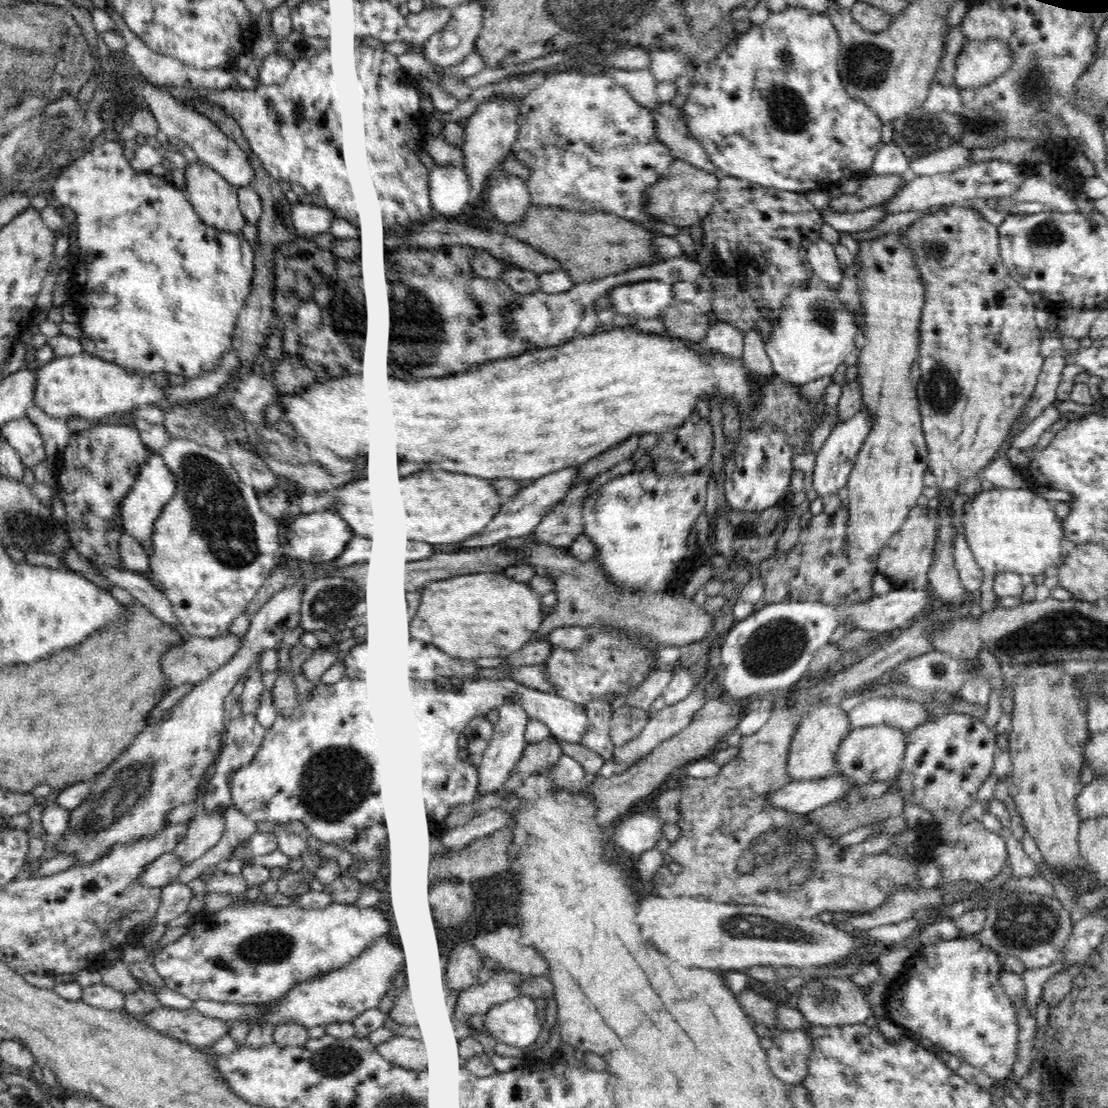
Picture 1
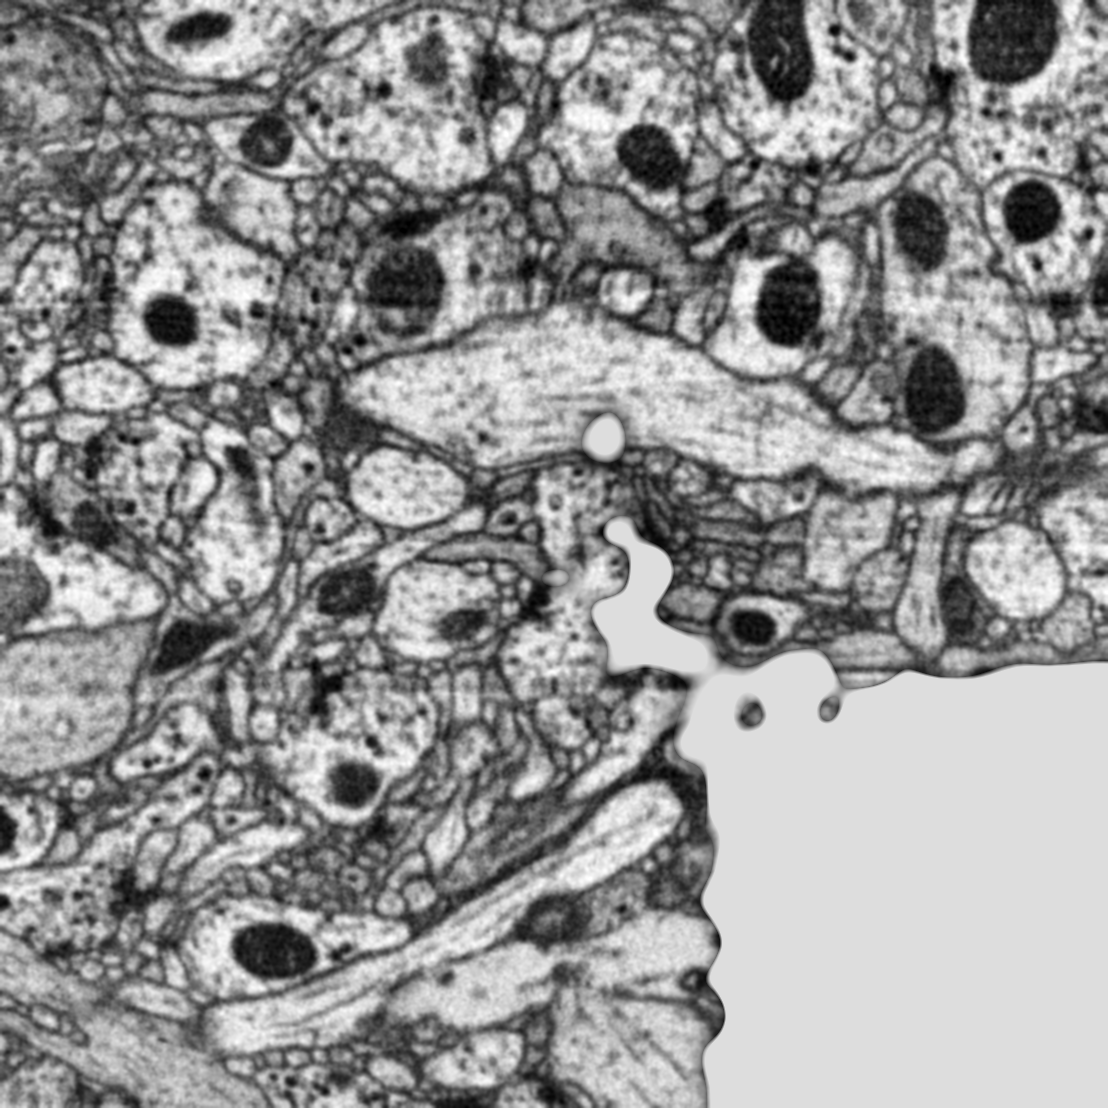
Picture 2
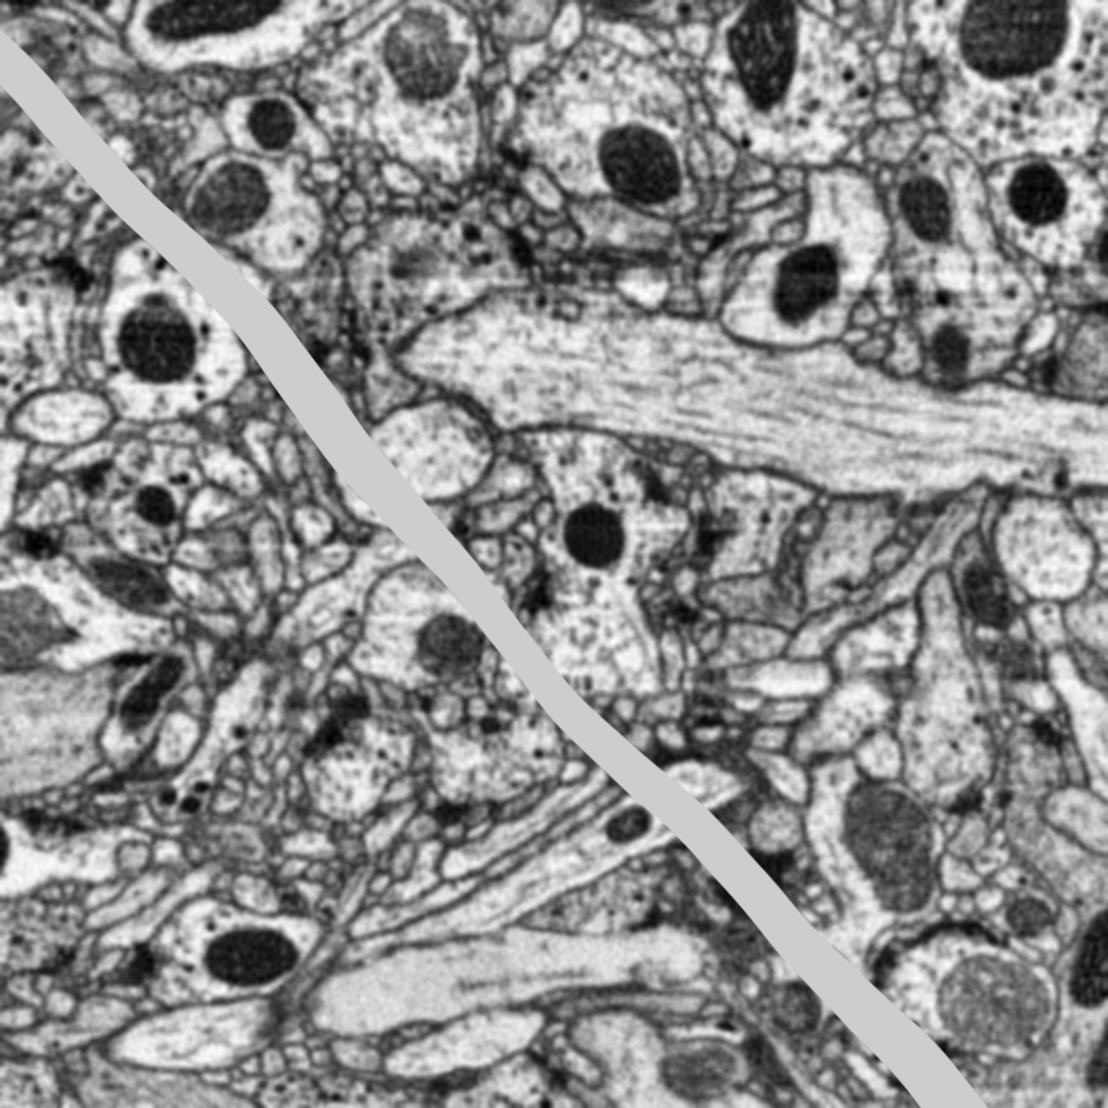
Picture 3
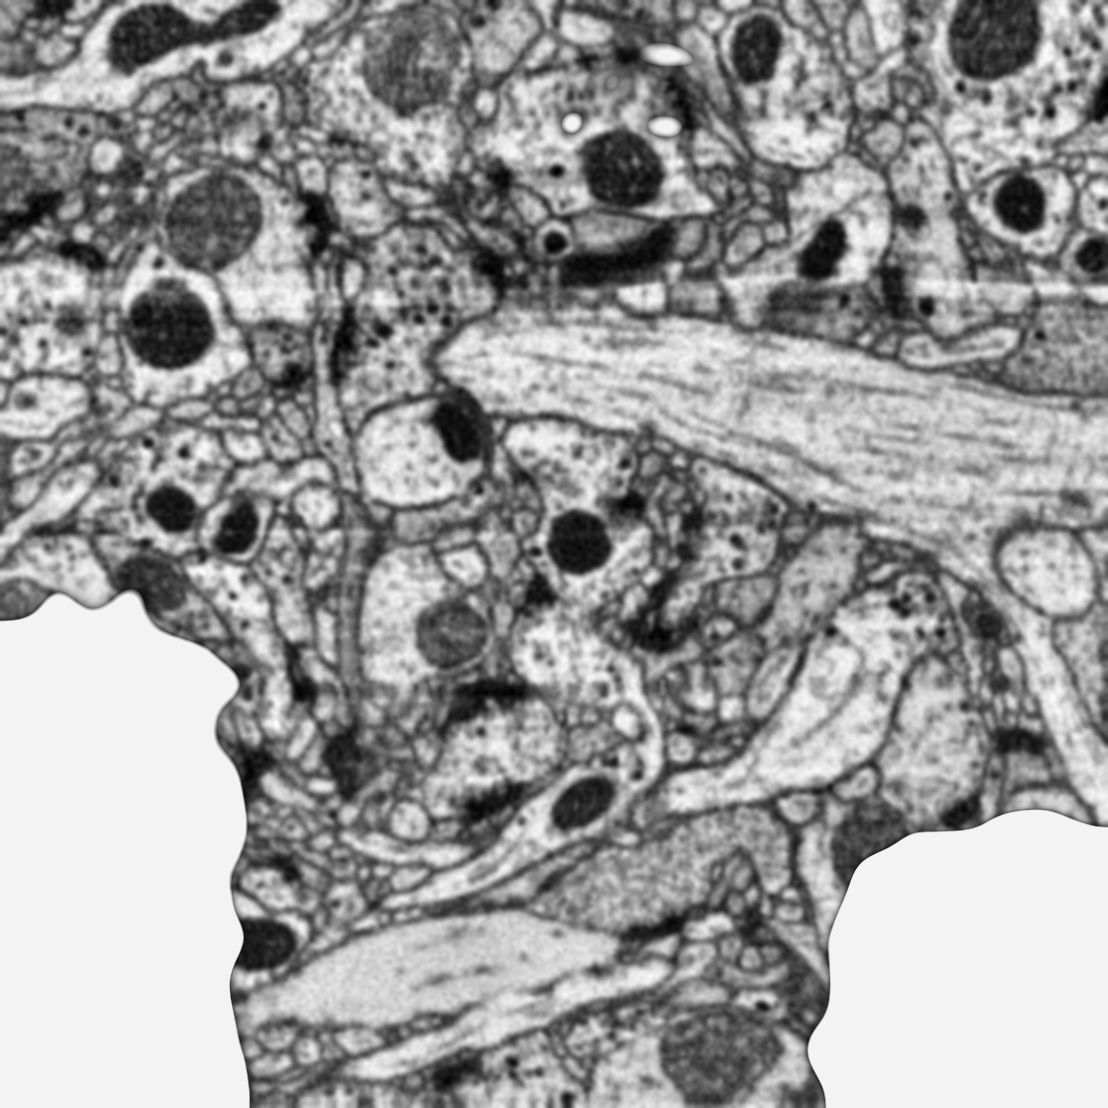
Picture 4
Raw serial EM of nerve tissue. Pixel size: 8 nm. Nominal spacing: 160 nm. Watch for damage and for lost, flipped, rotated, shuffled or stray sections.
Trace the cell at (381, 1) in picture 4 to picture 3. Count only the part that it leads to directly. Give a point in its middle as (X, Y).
(369, 15)

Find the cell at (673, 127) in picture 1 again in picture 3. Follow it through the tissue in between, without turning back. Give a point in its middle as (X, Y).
(725, 157)

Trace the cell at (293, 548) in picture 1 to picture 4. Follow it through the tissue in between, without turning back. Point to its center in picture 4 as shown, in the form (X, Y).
(318, 506)

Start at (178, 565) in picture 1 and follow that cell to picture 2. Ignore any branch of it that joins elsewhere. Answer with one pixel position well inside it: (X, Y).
(235, 553)

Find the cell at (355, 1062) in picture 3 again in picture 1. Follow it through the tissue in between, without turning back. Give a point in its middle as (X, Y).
(404, 1051)

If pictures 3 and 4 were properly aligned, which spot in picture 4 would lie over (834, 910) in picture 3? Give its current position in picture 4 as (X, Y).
(818, 924)

